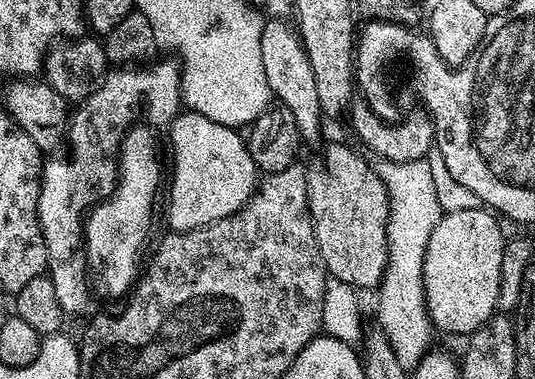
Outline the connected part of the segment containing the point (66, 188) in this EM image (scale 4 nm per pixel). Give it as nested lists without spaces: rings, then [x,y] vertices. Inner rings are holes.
[[[154,61],[140,68],[113,68],[100,79],[101,87],[94,89],[81,106],[72,111],[67,123],[67,146],[69,142],[69,158],[53,158],[44,163],[41,171],[41,191],[37,201],[37,219],[41,225],[41,235],[47,248],[49,268],[47,277],[55,286],[55,297],[59,299],[59,308],[66,316],[73,314],[92,315],[98,299],[91,289],[87,277],[85,236],[83,219],[87,211],[104,201],[118,183],[117,155],[121,138],[130,127],[137,123],[148,123],[156,128],[165,128],[177,117],[183,106],[181,97],[181,68],[176,61]]]

